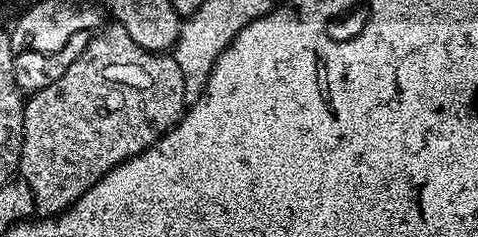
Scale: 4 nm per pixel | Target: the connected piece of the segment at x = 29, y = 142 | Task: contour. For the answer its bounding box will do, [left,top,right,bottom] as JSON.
[18,23,188,217]

